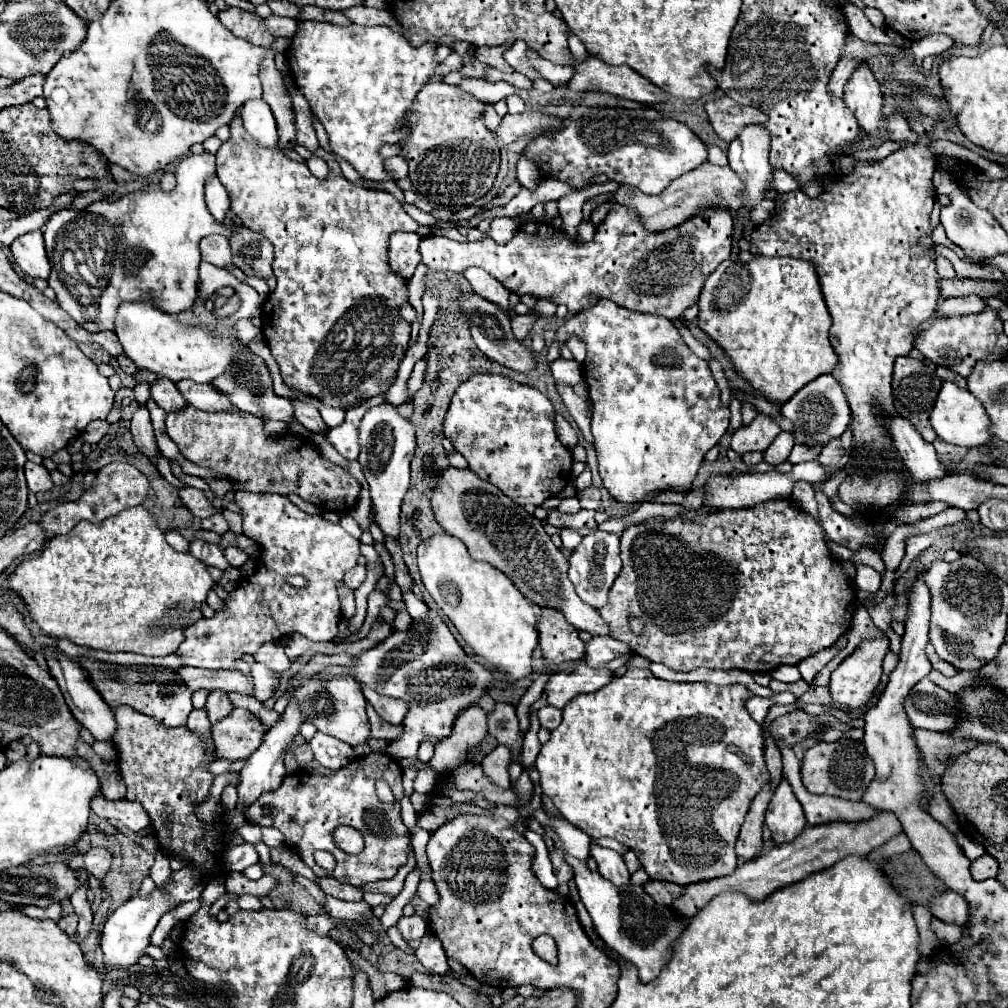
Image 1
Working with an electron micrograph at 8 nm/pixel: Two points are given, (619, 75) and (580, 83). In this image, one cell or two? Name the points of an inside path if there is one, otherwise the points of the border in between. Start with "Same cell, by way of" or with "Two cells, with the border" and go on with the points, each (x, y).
Same cell, by way of (603, 76)

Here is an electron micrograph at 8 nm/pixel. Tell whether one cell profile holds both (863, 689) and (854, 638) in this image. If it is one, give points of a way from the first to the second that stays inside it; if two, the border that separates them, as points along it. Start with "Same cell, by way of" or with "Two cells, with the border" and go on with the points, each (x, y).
Two cells, with the border (828, 686), (833, 670), (845, 658), (851, 656), (862, 644), (862, 641), (881, 639), (885, 636)

